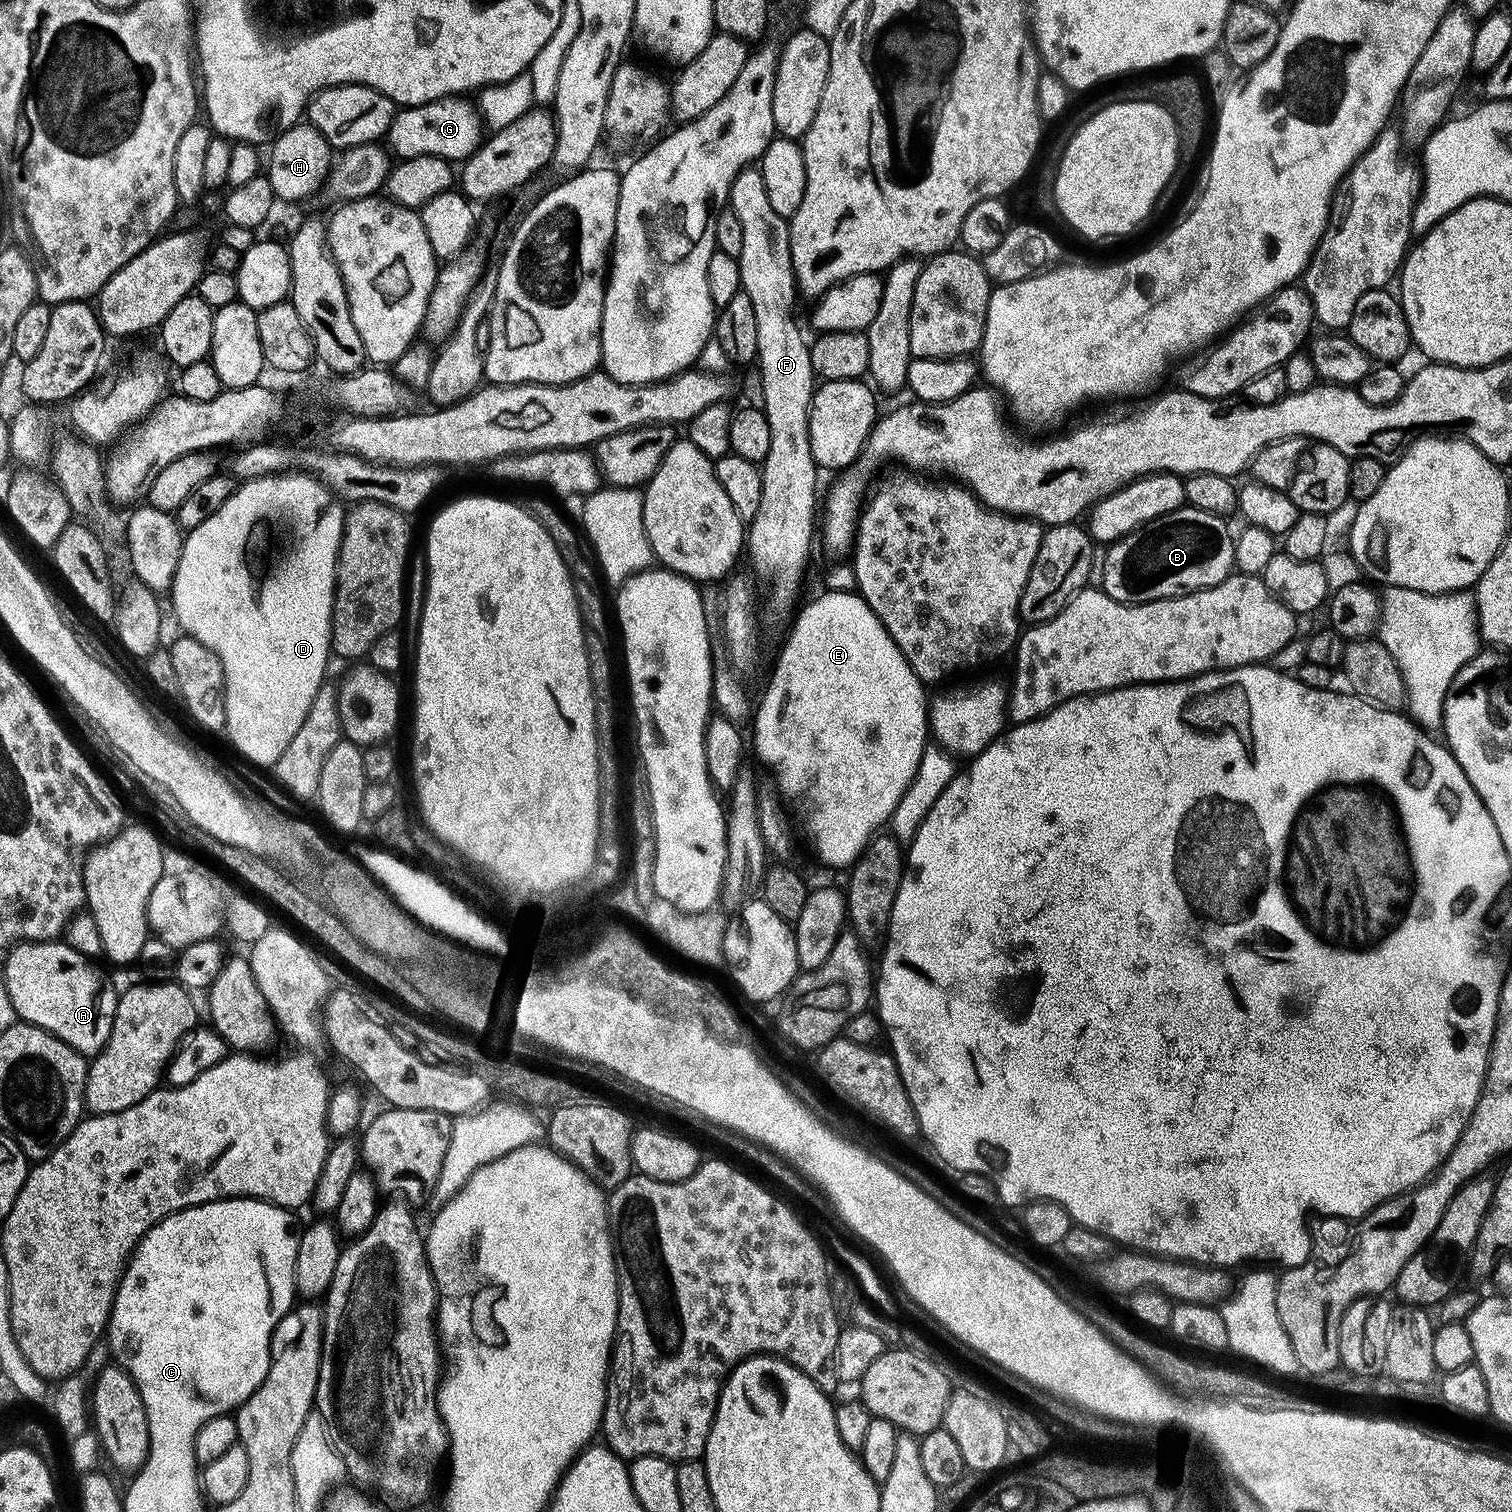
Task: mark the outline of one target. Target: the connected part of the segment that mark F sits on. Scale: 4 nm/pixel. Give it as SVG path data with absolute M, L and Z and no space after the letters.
M749 166L744 168L734 178L730 186L728 195L728 204L730 211L738 214L738 223L742 225L742 254L738 257L740 262L740 287L746 295L750 297L750 303L754 306L754 315L758 326L758 350L756 351L755 363L760 364L760 392L764 395L762 407L766 414L766 422L770 422L770 454L766 454L763 465L760 468L760 477L762 478L762 502L758 506L758 514L750 521L746 528L746 556L752 559L752 568L768 583L768 604L778 612L784 612L791 606L796 598L796 591L800 588L800 579L804 576L804 567L808 564L808 551L812 548L812 526L818 522L818 496L816 500L816 475L818 469L814 462L814 454L810 454L810 426L808 425L808 415L812 405L812 393L818 387L818 377L812 369L812 349L809 341L804 341L804 336L800 333L800 328L796 325L796 316L792 311L796 308L796 296L798 289L796 286L796 275L792 265L792 255L790 254L790 234L788 233L789 221L785 217L778 215L774 206L770 206L770 198L766 198L766 182L762 182L762 174L759 167Z

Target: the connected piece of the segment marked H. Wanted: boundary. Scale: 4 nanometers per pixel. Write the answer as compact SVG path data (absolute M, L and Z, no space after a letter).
M297 122L291 126L285 127L271 141L272 153L266 156L266 175L270 186L274 190L277 201L283 200L304 200L307 196L312 196L316 191L325 187L328 173L334 163L334 149L328 145L326 138L318 134L318 130L307 122Z

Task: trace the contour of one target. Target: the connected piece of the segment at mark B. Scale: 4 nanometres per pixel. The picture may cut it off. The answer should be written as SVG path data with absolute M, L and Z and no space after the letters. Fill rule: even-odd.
M1185 506L1135 528L1108 548L1102 591L1123 604L1145 604L1151 600L1189 596L1191 592L1218 586L1234 572L1234 532L1233 529L1228 529L1228 523L1225 517Z

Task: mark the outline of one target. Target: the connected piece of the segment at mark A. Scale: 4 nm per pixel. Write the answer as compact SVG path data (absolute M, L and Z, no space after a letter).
M29 940L27 944L18 944L7 953L4 960L2 979L6 982L6 990L10 994L10 1002L14 1006L17 1017L25 1024L37 1024L42 1030L62 1038L74 1050L78 1050L91 1058L108 1045L112 1037L114 1014L118 988L115 988L98 969L93 961L69 944L55 940Z

